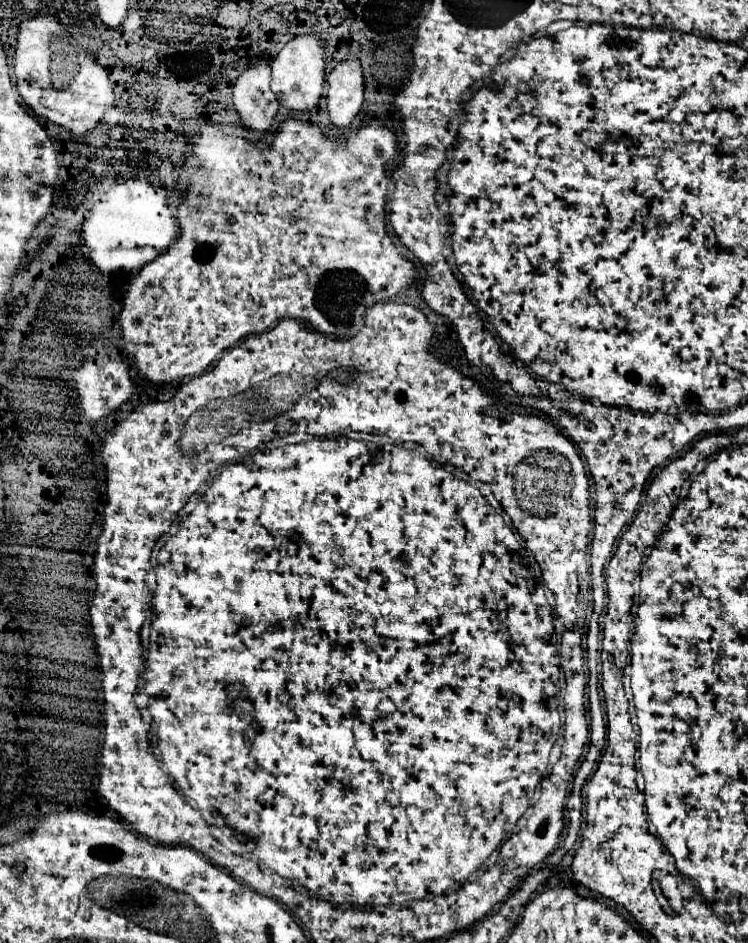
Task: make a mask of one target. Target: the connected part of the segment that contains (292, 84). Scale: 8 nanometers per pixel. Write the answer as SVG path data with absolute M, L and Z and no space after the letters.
M306 34L290 40L272 60L272 92L284 108L296 112L310 112L320 104L324 88L324 56L326 48L322 38Z

